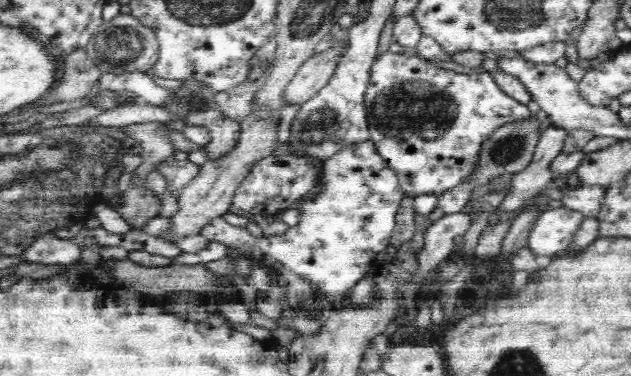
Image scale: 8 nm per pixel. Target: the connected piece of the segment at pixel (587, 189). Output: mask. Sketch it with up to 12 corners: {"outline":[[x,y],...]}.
{"outline":[[582,183],[561,202],[584,217],[597,217],[609,189]]}

